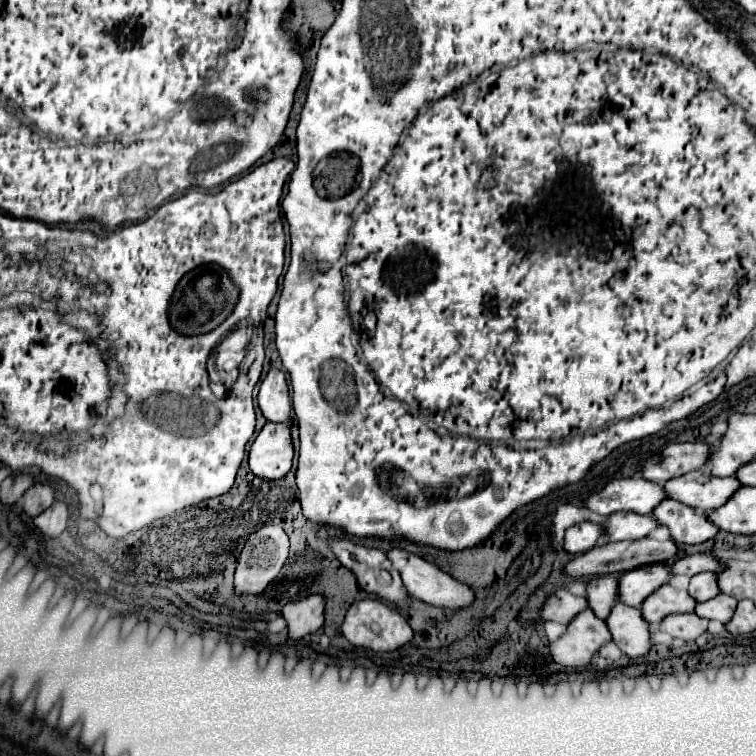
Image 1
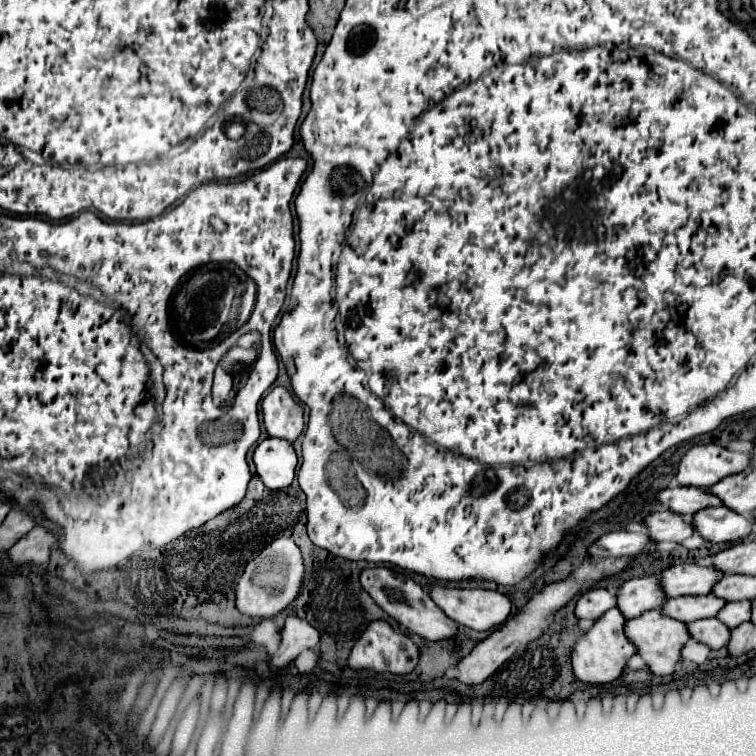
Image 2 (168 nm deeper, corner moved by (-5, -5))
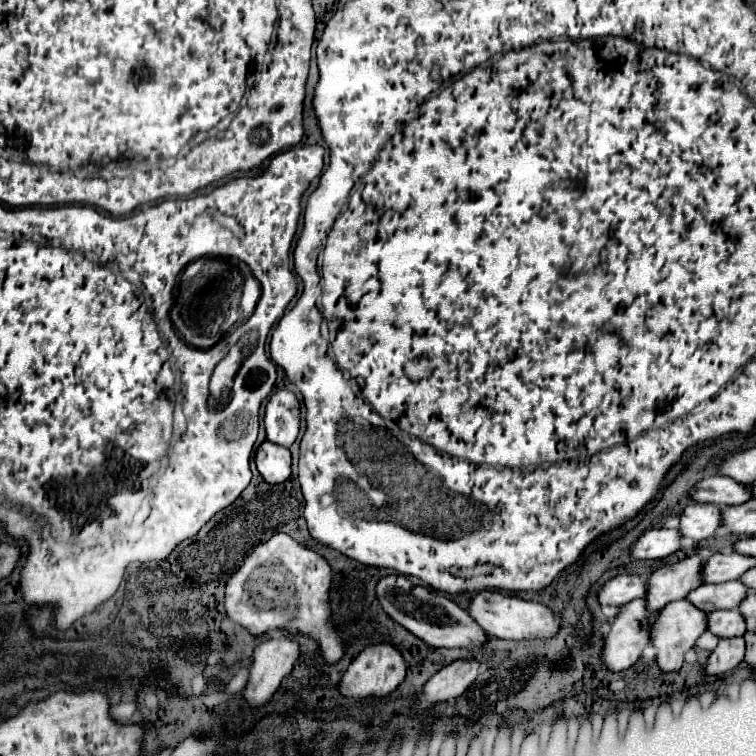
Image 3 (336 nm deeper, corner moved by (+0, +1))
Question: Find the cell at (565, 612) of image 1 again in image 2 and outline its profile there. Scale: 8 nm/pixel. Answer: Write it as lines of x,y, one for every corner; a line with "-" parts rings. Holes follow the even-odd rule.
593,588
579,598
579,602
575,606
575,618
597,620
601,614
605,614
605,610
609,610
613,606
615,606
615,594
611,594
603,588

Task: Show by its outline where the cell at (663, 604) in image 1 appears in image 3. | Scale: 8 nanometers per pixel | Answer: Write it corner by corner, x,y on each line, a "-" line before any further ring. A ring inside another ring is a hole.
740,580
722,582
722,584
702,584
700,588
692,590
688,598
704,612
720,610
720,608
738,608
740,602
748,596
750,588

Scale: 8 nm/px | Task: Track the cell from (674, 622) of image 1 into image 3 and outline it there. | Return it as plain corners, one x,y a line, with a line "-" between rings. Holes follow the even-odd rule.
716,610
708,614
708,628
712,634
720,638
734,638
744,636
746,620
738,610

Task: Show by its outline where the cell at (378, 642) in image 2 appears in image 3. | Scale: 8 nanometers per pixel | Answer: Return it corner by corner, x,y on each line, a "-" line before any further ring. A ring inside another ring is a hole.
386,642
374,644
374,646
366,646
348,666
340,682
340,692
342,696
352,698
352,700
364,700
364,698
374,698
374,696
382,698
394,692
396,686
404,680
404,676
406,676
406,666
404,666
402,654
392,644
386,644

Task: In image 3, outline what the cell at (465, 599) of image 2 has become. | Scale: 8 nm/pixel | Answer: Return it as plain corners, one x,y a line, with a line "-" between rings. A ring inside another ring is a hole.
478,592
474,594
468,612
472,614
474,620
478,620
478,624
492,636
496,638
504,638
504,640
548,640
554,638
560,628
562,628
562,618
558,614
554,614
548,606
540,604
540,602
532,602
532,600
522,600
516,596
504,596
500,592

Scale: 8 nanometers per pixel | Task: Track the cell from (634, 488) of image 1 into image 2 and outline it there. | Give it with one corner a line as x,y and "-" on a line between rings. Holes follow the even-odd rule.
675,486
675,488
663,488
657,492
655,500
669,508
675,514
681,516
691,516
701,508
707,506
719,506
721,500
713,498
709,492
701,490
701,488
687,488
687,486

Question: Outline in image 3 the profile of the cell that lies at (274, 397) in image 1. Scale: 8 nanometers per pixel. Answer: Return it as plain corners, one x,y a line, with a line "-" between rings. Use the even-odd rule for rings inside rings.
278,390
266,404
264,428
268,440
290,448
300,432
300,402
294,392

